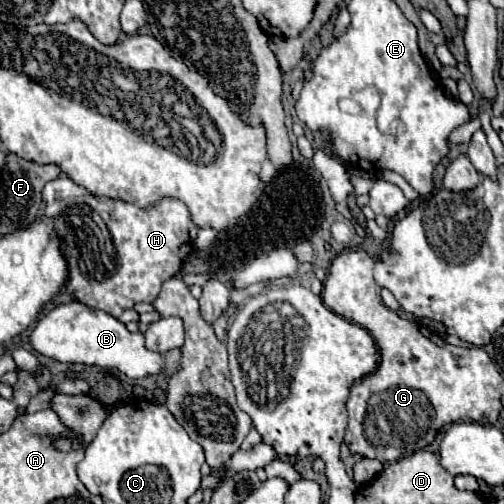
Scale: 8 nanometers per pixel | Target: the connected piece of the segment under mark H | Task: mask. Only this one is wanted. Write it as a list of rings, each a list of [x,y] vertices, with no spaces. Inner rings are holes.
[[[58,177],[46,183],[42,189],[44,215],[52,221],[62,221],[62,213],[74,205],[88,205],[106,223],[114,251],[110,253],[72,253],[72,247],[64,243],[64,257],[68,263],[68,279],[62,293],[68,293],[76,301],[102,309],[112,317],[120,317],[136,303],[152,303],[158,297],[162,283],[172,277],[184,257],[190,253],[190,229],[194,227],[188,207],[180,199],[164,197],[154,205],[142,209],[134,203],[126,203],[110,197],[94,197],[84,187],[78,187],[68,177]]]

